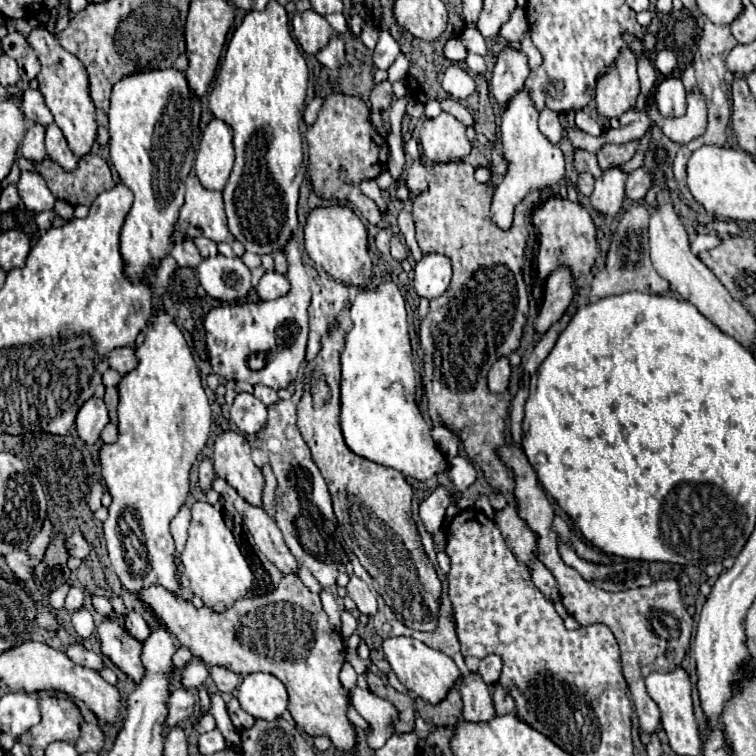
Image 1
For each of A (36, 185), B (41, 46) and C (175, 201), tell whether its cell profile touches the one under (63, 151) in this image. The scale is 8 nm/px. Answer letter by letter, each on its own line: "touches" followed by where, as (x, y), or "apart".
A: apart
B: touches (65, 139)
C: apart

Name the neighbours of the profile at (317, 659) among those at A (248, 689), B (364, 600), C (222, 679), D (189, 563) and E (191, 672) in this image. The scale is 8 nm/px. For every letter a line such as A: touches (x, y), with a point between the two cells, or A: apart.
A: touches (277, 679)
B: apart
C: touches (227, 669)
D: touches (224, 609)
E: touches (202, 662)

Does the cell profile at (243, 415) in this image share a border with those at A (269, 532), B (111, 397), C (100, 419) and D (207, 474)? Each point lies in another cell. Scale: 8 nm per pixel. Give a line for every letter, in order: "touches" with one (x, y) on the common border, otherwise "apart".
A: apart
B: apart
C: apart
D: apart

